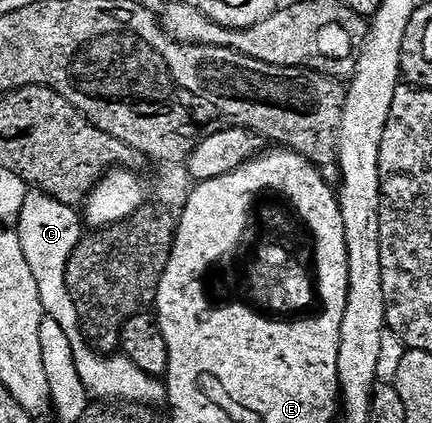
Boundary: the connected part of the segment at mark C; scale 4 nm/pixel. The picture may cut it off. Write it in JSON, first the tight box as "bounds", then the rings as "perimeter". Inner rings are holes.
{"bounds":[16,190,168,407],"perimeter":[[[32,190],[27,193],[24,208],[20,208],[16,229],[20,236],[20,248],[24,248],[24,260],[28,260],[28,268],[32,271],[36,289],[40,292],[42,313],[45,317],[56,320],[60,328],[64,328],[68,344],[72,344],[76,372],[80,372],[80,380],[84,380],[84,388],[90,393],[91,399],[105,400],[110,404],[161,407],[161,402],[163,405],[168,398],[162,378],[154,378],[148,372],[142,372],[121,353],[109,354],[95,350],[82,333],[82,321],[76,312],[72,292],[68,292],[66,287],[66,269],[76,244],[84,237],[83,215],[75,207],[60,204],[60,200]]]}

